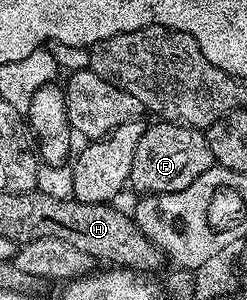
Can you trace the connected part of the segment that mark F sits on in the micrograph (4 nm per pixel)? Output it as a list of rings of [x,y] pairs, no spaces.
[[[157,120],[155,124],[149,124],[145,128],[144,134],[138,139],[138,148],[134,151],[130,185],[133,185],[140,195],[180,192],[214,165],[207,136],[201,130],[192,129],[189,125],[176,125],[173,121]]]

